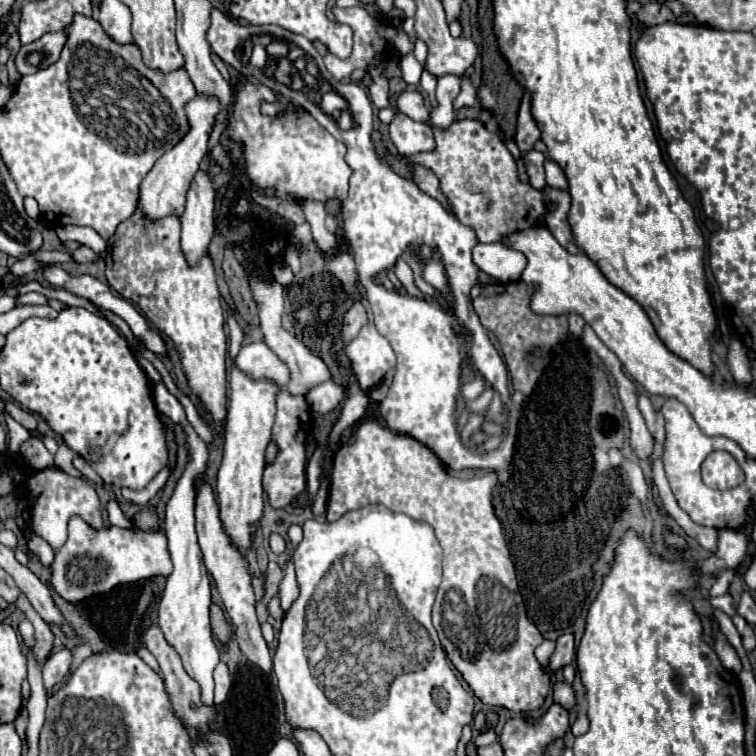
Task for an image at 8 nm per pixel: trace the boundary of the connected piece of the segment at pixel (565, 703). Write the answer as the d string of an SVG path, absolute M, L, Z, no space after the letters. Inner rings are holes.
M556 683L554 685L554 703L564 707L566 711L570 711L574 707L574 691L572 691L572 687L568 687L566 683Z

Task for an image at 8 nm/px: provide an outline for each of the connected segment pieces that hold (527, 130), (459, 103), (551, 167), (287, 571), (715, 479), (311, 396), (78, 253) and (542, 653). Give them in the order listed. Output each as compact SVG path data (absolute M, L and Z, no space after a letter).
M526 91L520 103L520 113L518 113L518 131L516 131L516 145L520 149L520 153L528 153L534 143L540 139L540 129L534 123L532 115L530 115L530 93Z
M462 77L462 89L460 89L460 95L456 97L454 101L454 109L462 109L462 107L472 107L476 105L478 97L476 97L476 87L470 83L468 77Z
M546 159L544 169L546 169L546 183L548 183L548 187L568 191L568 179L566 179L566 175L564 175L564 171L560 169L558 163L554 163L552 159Z
M290 558L284 569L280 587L278 587L278 597L280 597L282 609L288 611L290 605L298 599L298 595L300 595L300 589L298 589L298 581L296 581L294 560Z
M716 451L702 463L702 479L712 489L730 489L744 481L744 471L730 453Z
M326 381L324 385L318 385L316 389L312 389L312 393L308 393L306 401L314 413L324 415L324 413L330 413L344 397L346 397L344 387L332 383L332 381Z
M82 245L74 251L74 261L76 263L88 263L88 261L94 261L94 259L98 259L98 255L90 247Z
M544 641L540 647L536 647L536 659L538 659L542 665L546 665L548 659L550 659L550 655L554 653L554 647L556 647L554 641Z

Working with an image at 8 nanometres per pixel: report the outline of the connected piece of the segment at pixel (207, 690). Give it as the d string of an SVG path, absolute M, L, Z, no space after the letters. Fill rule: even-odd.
M160 383L154 385L154 403L156 409L160 413L164 413L166 417L170 417L170 421L174 425L182 425L182 431L186 435L184 443L188 449L188 463L186 469L182 471L176 489L166 505L166 519L164 519L164 531L168 537L168 551L172 555L172 563L174 563L174 571L166 581L166 589L162 593L160 605L158 605L158 627L164 633L164 639L170 647L176 649L178 657L182 659L182 665L186 669L186 673L198 681L200 685L200 701L202 705L214 707L214 679L212 679L212 671L220 661L218 655L218 643L212 635L210 629L210 581L208 581L208 571L202 559L202 551L198 545L198 537L196 537L196 529L194 529L194 505L196 505L196 481L200 475L206 473L208 469L208 445L198 437L198 433L194 431L194 427L188 423L186 419L186 411L182 407L182 403L168 393L168 389Z

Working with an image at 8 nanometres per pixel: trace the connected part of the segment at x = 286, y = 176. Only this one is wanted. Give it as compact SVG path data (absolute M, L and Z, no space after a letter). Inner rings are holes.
M246 81L236 95L230 137L232 141L244 141L246 177L254 183L254 187L276 187L278 197L288 197L294 193L298 199L342 201L346 197L348 179L352 173L344 161L346 147L308 113L264 117L260 113L260 103L264 99L276 101L276 93L264 85L254 85L250 81Z

